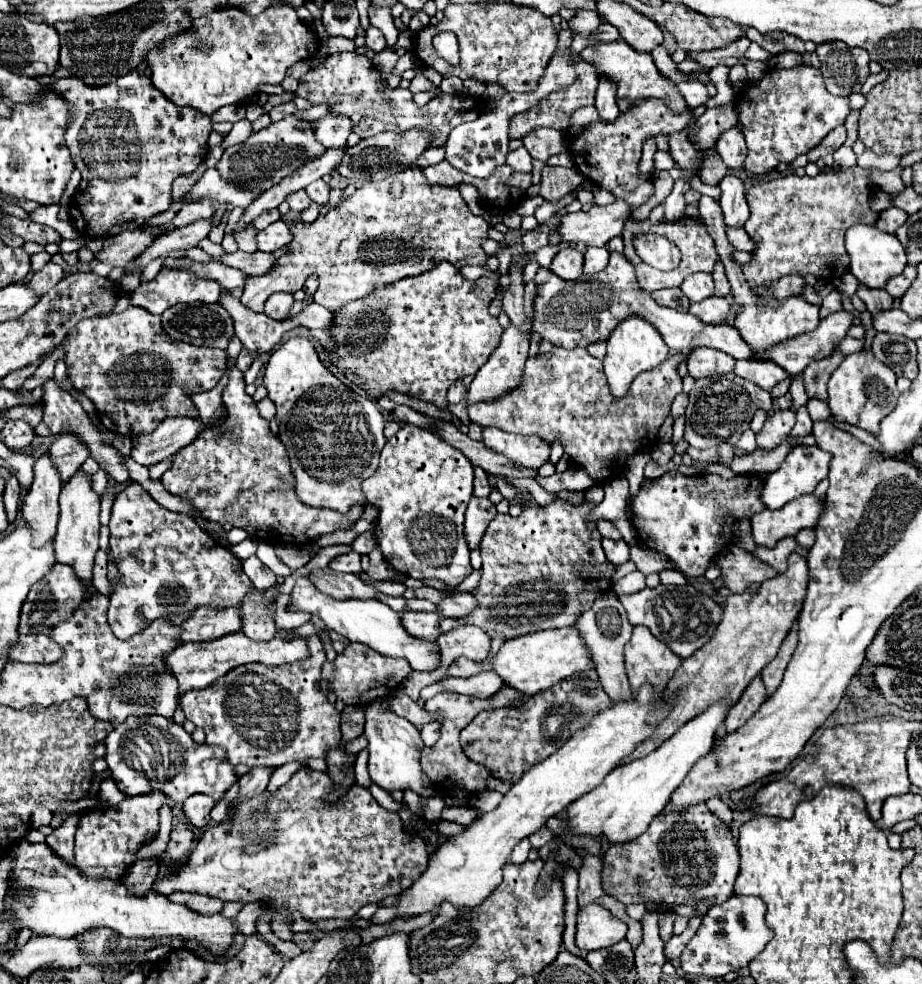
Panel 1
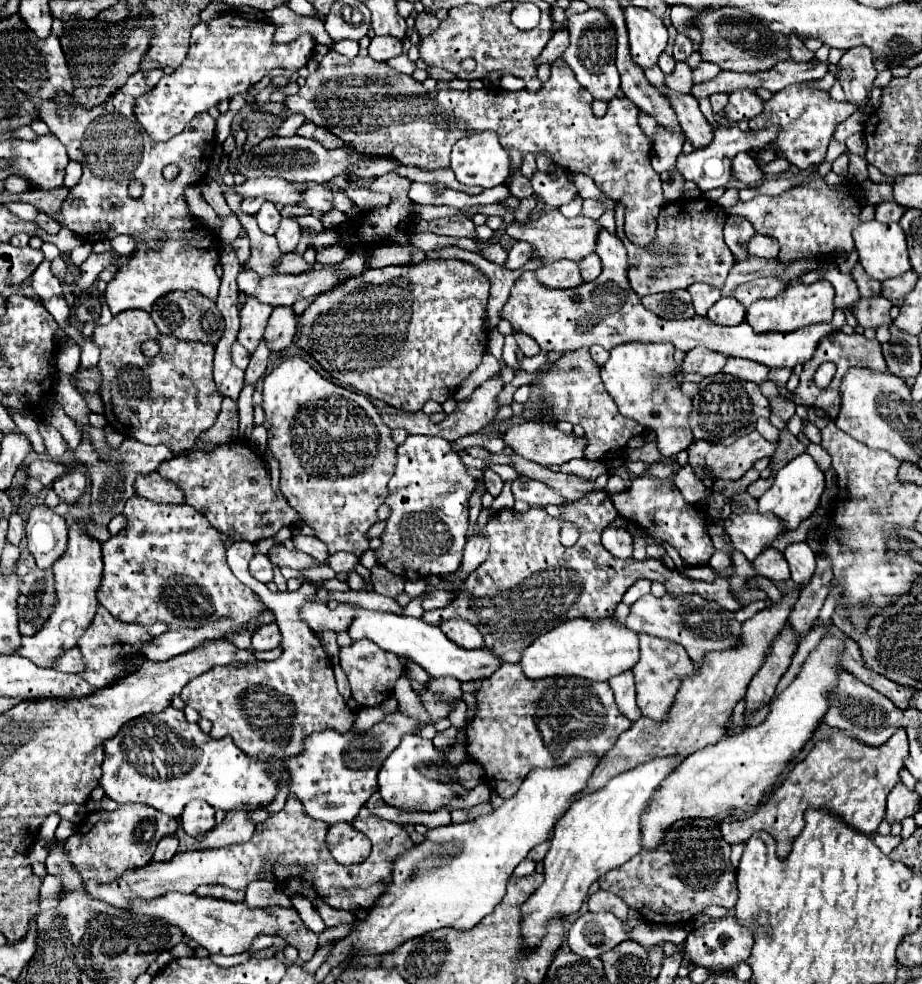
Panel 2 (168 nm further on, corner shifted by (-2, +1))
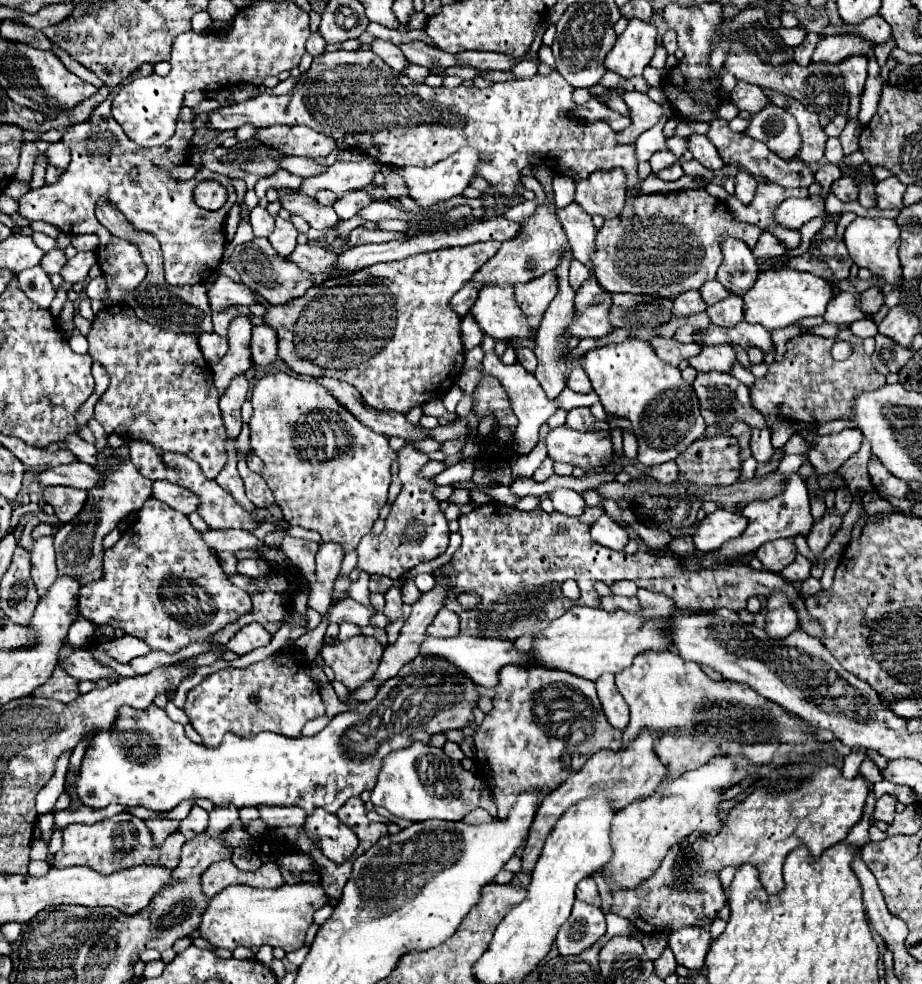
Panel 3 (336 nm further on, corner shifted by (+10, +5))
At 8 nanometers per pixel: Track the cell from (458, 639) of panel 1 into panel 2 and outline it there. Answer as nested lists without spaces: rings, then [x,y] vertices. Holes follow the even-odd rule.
[[[448,620],[440,626],[440,630],[460,648],[464,650],[480,650],[484,648],[484,638],[480,632],[466,620]]]

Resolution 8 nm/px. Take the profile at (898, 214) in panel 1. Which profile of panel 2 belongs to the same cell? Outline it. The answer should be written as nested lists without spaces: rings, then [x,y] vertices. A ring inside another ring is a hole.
[[[882,202],[876,206],[876,220],[882,224],[898,222],[902,214],[904,214],[904,206],[900,206],[896,202]]]

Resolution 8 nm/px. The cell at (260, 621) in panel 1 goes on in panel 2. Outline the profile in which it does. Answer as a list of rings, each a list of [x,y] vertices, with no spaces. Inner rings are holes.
[[[258,628],[256,634],[252,634],[252,648],[254,650],[272,650],[282,642],[278,628]]]

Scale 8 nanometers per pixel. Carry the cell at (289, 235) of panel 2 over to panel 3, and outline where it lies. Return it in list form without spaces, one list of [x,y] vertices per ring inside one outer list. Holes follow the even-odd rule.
[[[276,216],[276,228],[268,240],[280,256],[290,256],[294,252],[296,236],[298,236],[298,230],[294,228],[294,224],[290,220],[282,220],[280,216]]]

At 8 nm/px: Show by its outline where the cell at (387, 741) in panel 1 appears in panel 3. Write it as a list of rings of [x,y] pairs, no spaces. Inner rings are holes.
[[[414,744],[412,748],[394,752],[388,756],[388,760],[384,760],[384,766],[378,774],[378,784],[372,790],[372,804],[382,806],[390,814],[412,822],[424,822],[432,818],[458,822],[480,806],[478,800],[482,796],[482,790],[484,780],[474,770],[466,770],[460,762],[448,758],[442,748]],[[420,758],[430,760],[430,770],[422,772],[422,776],[418,772]]]

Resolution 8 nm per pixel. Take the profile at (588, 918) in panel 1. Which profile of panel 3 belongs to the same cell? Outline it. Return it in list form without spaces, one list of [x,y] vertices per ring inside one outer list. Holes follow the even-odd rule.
[[[576,900],[570,918],[558,932],[556,946],[562,956],[574,956],[598,942],[606,932],[604,914],[598,906]]]

